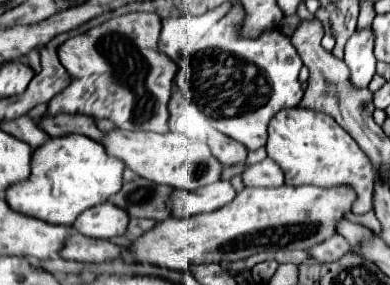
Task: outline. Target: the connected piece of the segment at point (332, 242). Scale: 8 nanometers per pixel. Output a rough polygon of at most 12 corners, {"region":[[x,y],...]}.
{"region":[[341,235],[309,249],[319,263],[337,261],[349,251]]}

